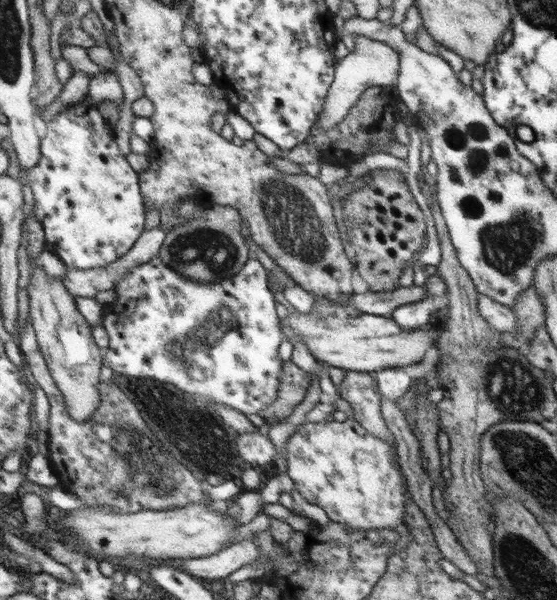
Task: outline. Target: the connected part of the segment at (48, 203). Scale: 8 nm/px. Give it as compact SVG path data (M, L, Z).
M87 97L76 104L69 104L52 121L45 123L41 139L43 157L35 168L27 173L23 171L18 177L32 188L36 219L45 226L48 242L51 243L49 249L61 257L68 268L92 270L117 263L133 247L145 225L144 195L137 185L137 173L125 161L125 155L113 141L113 133L109 138L109 122L99 105Z

